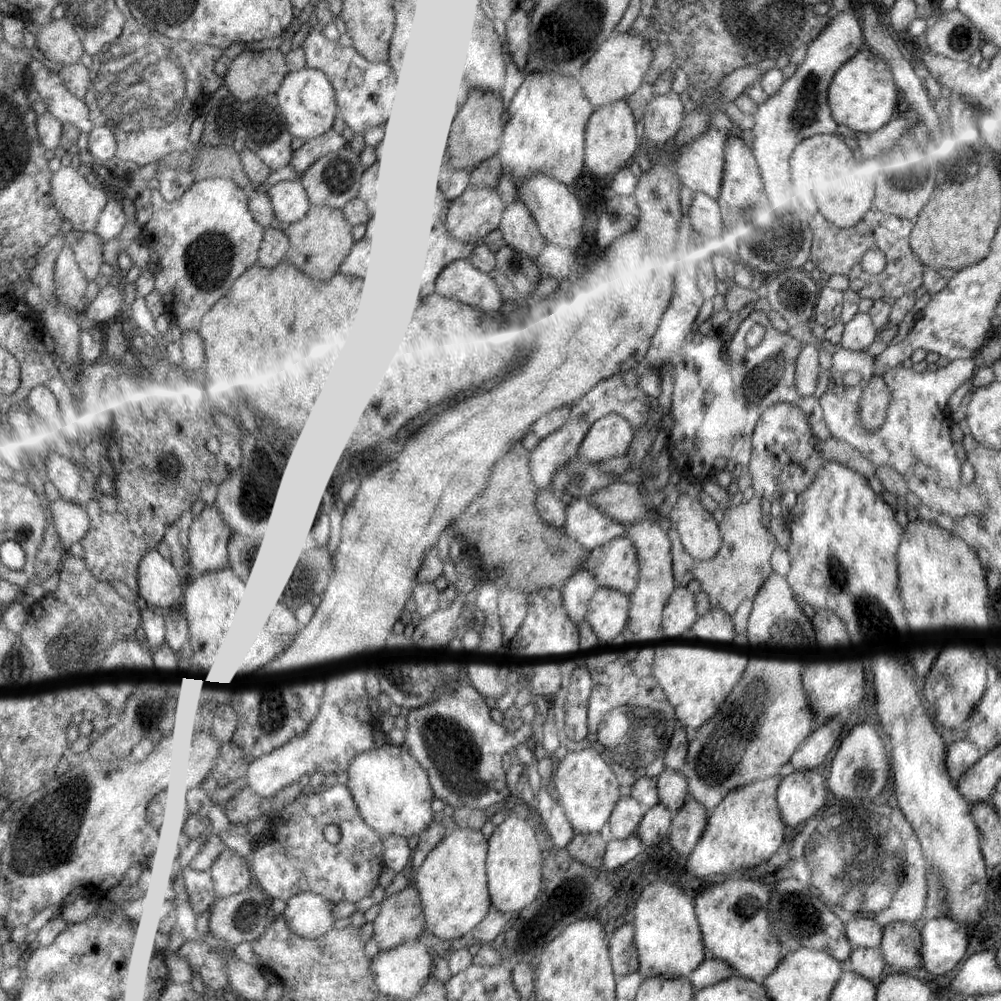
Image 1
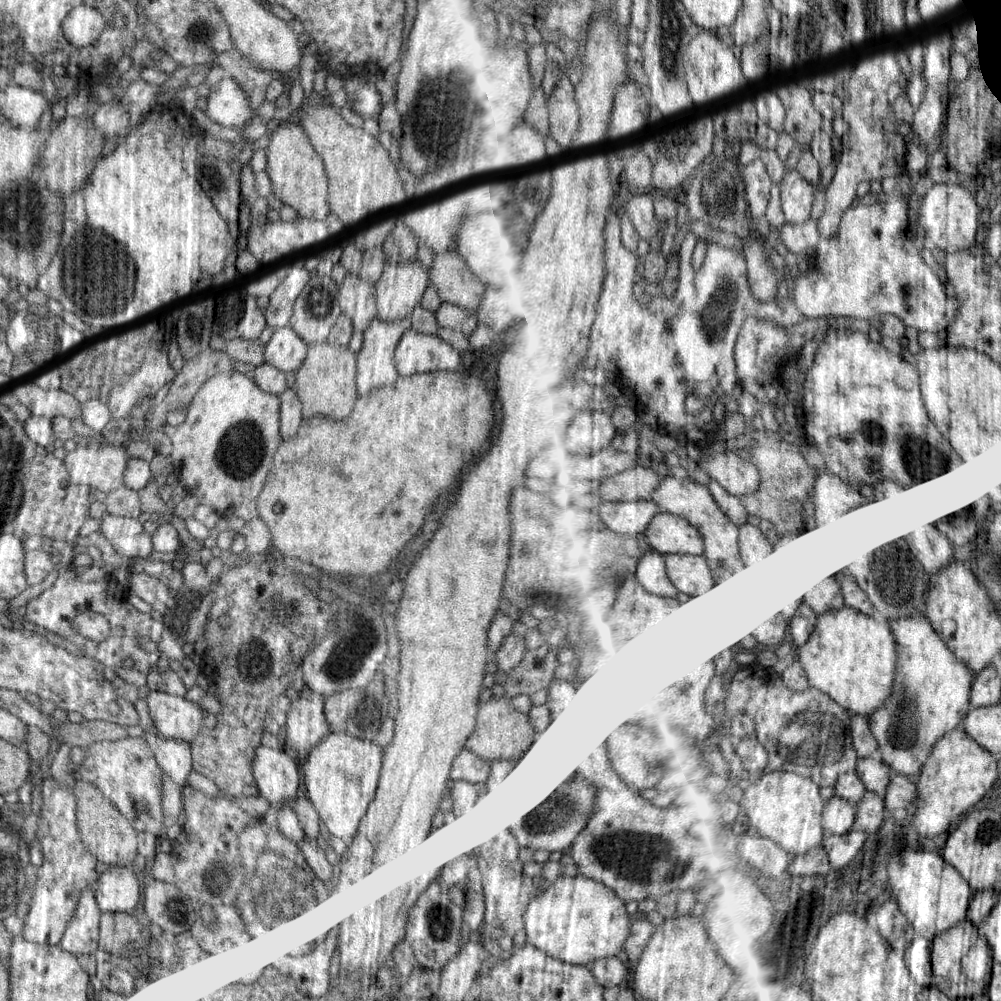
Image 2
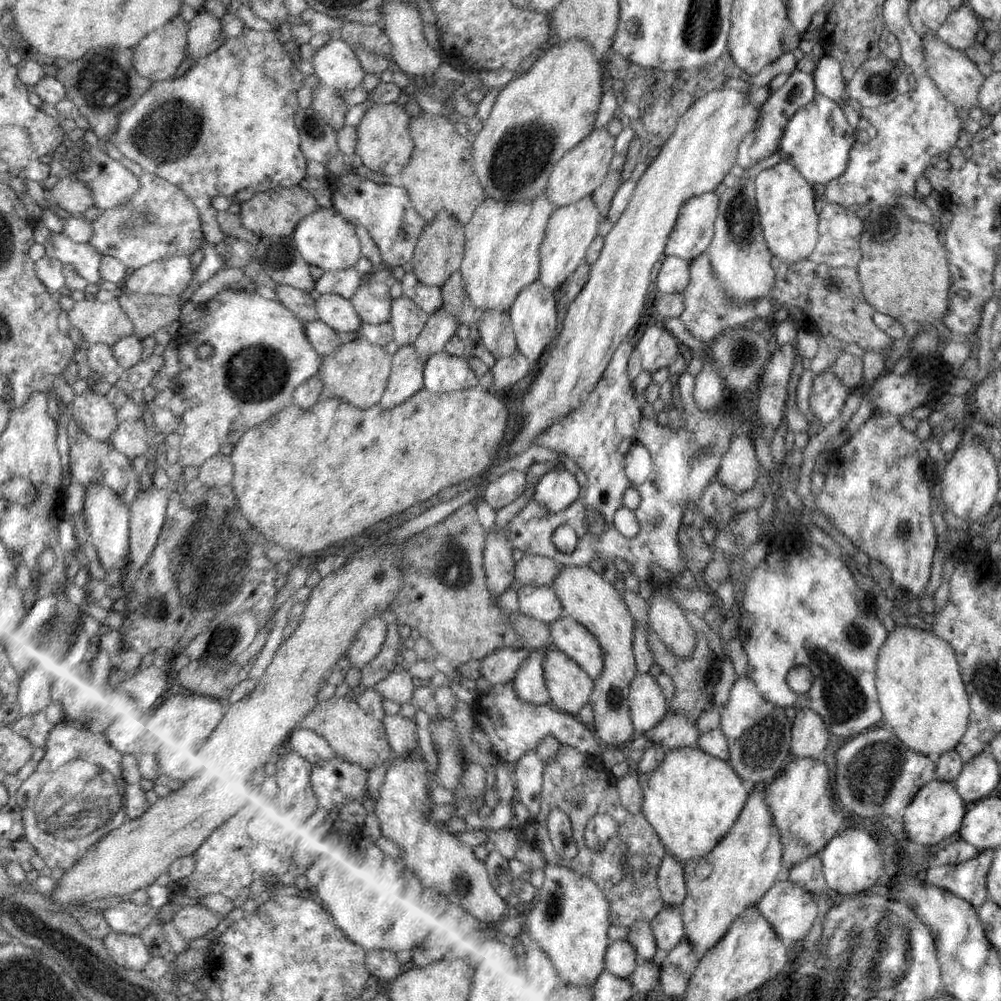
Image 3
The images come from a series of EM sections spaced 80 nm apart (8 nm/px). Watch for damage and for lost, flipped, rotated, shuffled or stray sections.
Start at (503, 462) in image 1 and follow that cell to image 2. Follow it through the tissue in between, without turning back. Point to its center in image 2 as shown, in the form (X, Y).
(558, 557)

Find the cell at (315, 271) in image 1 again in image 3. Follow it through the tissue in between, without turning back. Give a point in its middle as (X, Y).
(359, 373)

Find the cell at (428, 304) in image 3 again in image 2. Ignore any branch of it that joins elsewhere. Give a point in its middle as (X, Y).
(369, 264)

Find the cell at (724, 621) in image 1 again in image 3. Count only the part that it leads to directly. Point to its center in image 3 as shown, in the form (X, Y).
(675, 731)

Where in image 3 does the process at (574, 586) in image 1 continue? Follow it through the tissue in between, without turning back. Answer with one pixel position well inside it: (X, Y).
(529, 685)

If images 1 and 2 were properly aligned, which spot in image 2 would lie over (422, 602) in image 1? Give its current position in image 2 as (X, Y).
(504, 654)

